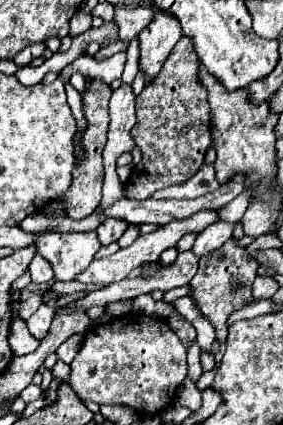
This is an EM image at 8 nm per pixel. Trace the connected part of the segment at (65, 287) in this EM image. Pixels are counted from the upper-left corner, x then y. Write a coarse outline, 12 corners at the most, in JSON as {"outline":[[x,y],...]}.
{"outline":[[56,281],[51,290],[58,294],[101,289],[104,285],[78,281]]}

